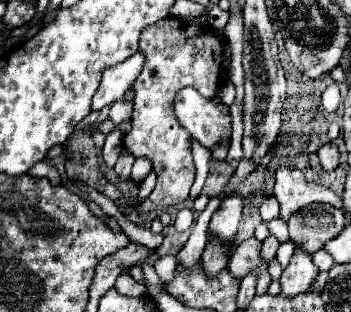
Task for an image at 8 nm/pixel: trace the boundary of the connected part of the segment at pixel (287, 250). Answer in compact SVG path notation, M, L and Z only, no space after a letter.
M283 242L283 244L279 244L277 260L279 260L279 264L281 264L281 266L289 266L289 262L291 262L293 254L295 254L295 246L293 246L291 242Z

